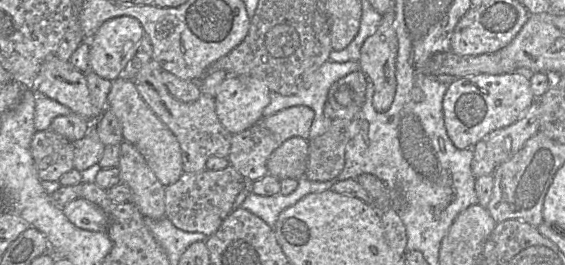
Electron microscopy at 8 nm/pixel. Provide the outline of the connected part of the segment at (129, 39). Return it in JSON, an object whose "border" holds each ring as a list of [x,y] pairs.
{"border":[[[119,16],[105,21],[89,40],[89,71],[112,82],[128,76],[129,63],[144,34],[134,17]]]}

